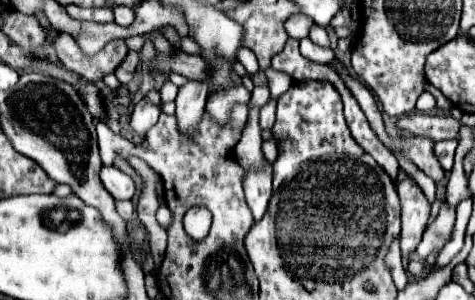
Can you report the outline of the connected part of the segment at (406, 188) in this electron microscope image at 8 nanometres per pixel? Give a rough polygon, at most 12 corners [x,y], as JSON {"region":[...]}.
{"region":[[410,176],[398,182],[402,258],[416,250],[430,202]]}

